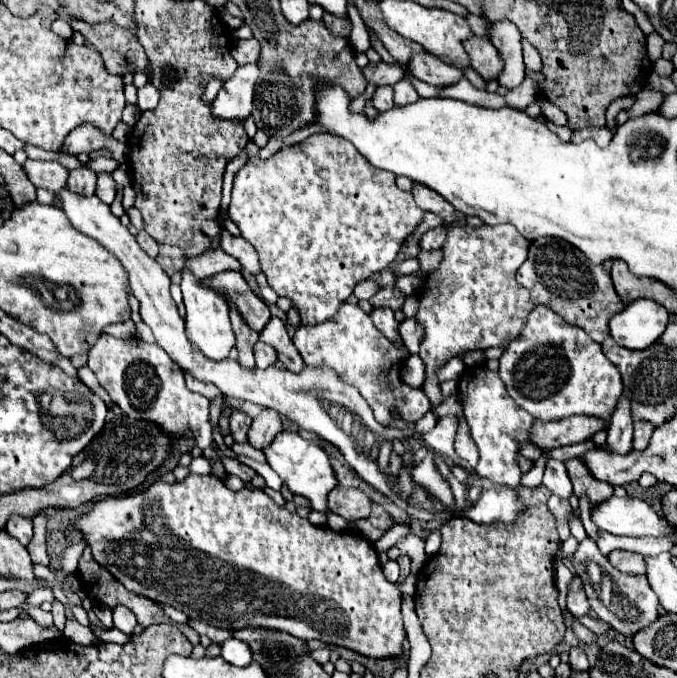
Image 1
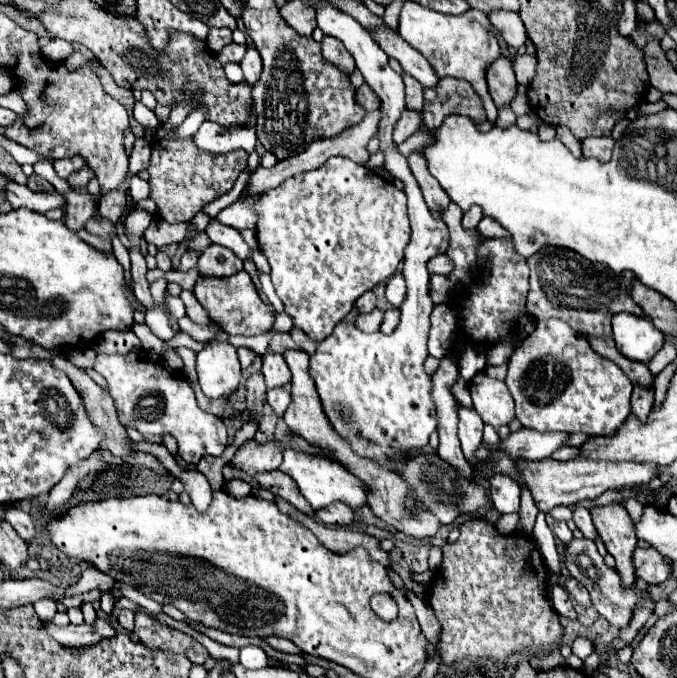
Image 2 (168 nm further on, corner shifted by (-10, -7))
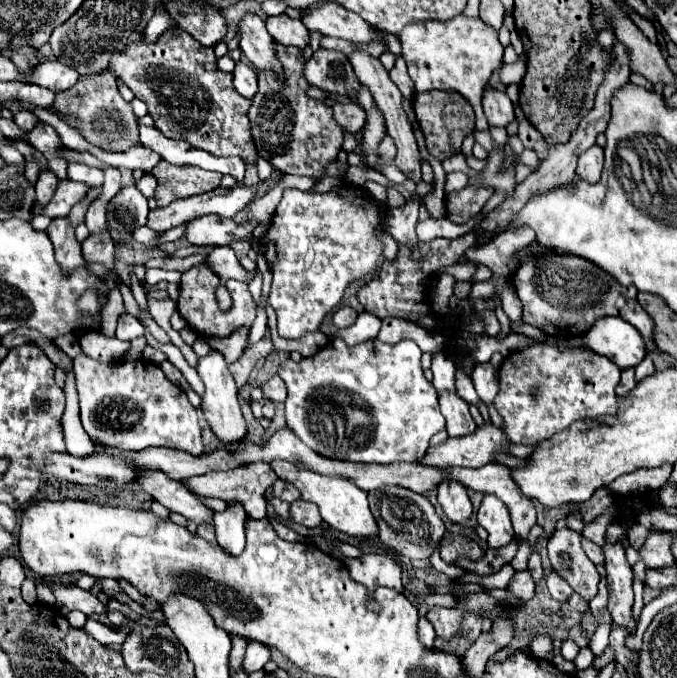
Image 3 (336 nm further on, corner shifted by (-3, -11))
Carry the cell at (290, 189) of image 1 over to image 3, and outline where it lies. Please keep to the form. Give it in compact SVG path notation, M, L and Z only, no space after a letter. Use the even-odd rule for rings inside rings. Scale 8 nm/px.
M341 187L327 195L299 189L287 189L283 193L283 199L273 213L271 227L261 239L261 253L273 269L269 301L277 311L279 337L297 339L305 333L317 331L325 315L339 307L345 289L353 281L361 281L365 279L365 275L373 275L377 271L377 261L381 259L381 243L377 241L373 231L383 227L383 219L385 209L379 207L379 203L361 189Z

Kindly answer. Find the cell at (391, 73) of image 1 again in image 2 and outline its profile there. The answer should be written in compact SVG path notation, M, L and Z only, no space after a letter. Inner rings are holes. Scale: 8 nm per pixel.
M364 83L358 91L356 91L356 99L360 105L366 107L366 111L374 111L374 109L380 109L380 99L376 99L374 91Z

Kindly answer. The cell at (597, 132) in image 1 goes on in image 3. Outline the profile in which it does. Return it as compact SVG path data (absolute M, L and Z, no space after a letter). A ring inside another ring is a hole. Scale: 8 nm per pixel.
M593 145L579 157L577 177L585 179L587 183L597 183L601 179L601 171L603 171L603 149L599 145Z

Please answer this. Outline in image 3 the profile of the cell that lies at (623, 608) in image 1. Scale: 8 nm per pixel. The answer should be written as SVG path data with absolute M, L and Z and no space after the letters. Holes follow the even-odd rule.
M557 529L551 535L547 549L553 569L573 587L573 591L591 601L597 595L599 573L581 549L581 533L573 529Z

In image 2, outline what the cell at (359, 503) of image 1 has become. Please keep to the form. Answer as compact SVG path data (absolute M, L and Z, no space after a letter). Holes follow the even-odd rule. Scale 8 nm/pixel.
M332 503L320 511L316 511L316 517L326 523L326 525L336 525L336 527L346 527L354 523L354 515L356 511L352 511L350 507L344 507L342 503Z

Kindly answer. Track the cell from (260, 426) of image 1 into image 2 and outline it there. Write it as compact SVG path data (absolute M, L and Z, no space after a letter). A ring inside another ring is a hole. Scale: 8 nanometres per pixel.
M275 438L266 443L256 443L254 439L250 439L238 449L238 453L232 457L230 465L236 465L238 469L242 469L250 477L254 477L260 471L278 469L282 460L283 450Z

